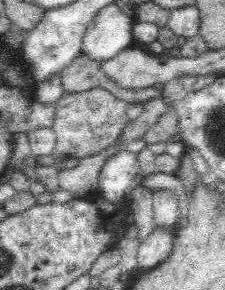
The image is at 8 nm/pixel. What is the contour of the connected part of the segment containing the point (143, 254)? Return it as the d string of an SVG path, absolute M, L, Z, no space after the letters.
M154 229L146 241L139 243L135 269L144 273L158 267L171 254L173 239L174 234L169 231Z

